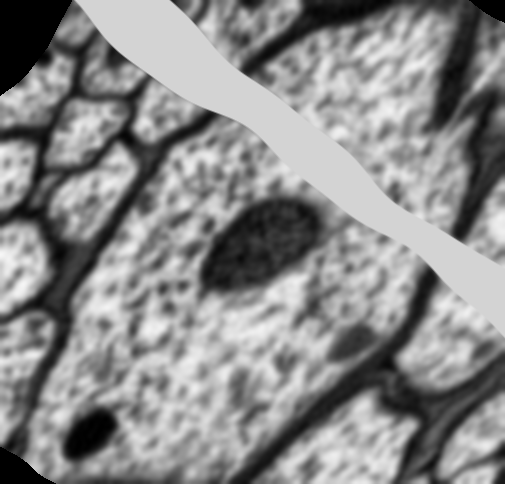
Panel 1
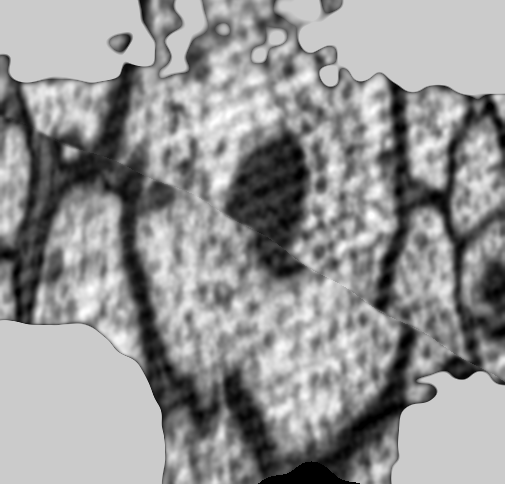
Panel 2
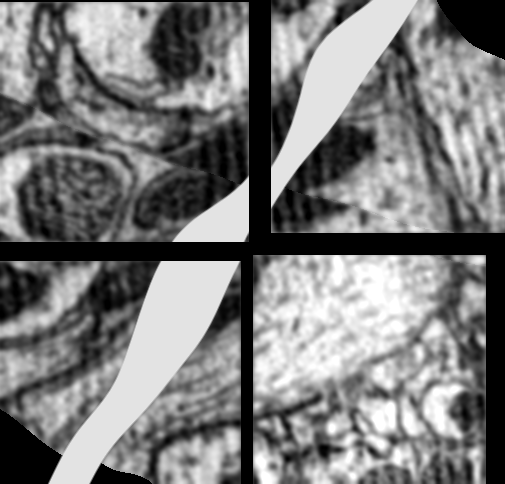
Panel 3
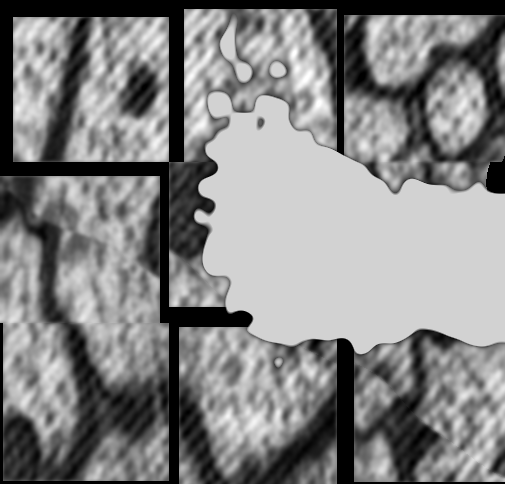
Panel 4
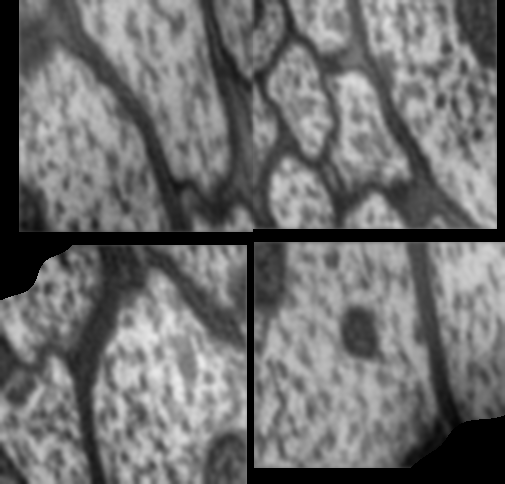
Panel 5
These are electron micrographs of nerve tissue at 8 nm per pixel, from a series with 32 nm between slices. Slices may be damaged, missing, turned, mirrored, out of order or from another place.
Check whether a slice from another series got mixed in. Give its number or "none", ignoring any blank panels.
3

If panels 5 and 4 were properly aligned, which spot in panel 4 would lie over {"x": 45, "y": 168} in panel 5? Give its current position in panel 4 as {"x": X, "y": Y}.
{"x": 153, "y": 297}

